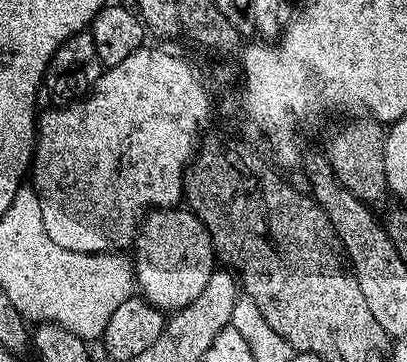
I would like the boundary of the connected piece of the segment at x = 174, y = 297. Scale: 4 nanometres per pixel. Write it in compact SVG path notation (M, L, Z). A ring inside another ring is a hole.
M155 208L146 215L138 232L136 239L136 247L138 251L133 251L132 257L134 259L134 277L136 279L137 289L140 291L141 297L145 298L147 302L151 302L153 306L157 306L163 312L173 312L184 308L192 300L196 300L196 296L200 296L200 292L204 292L204 286L208 284L208 280L214 275L216 269L216 255L214 253L214 245L210 242L210 233L207 232L204 224L195 214L190 213L186 208Z

